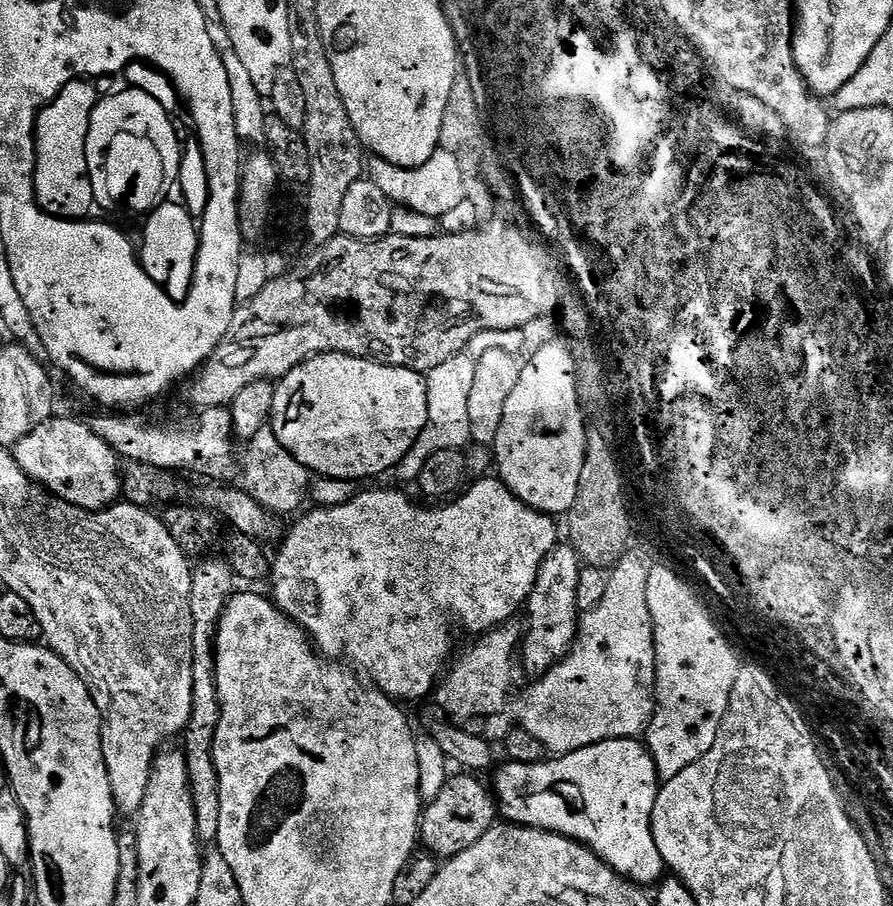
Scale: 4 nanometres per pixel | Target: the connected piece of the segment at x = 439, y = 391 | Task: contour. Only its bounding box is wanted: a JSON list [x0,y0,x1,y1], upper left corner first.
[398,354,476,481]

